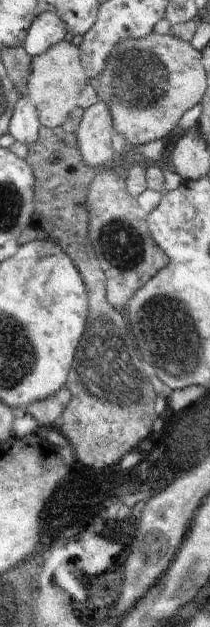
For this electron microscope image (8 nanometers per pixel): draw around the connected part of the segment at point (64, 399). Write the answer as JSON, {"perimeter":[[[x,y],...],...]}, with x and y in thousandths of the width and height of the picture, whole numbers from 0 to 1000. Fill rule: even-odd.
{"perimeter":[[[295,619],[276,630],[248,630],[248,633],[81,652],[81,665],[152,662],[181,671],[190,683],[286,676],[305,654],[324,649],[324,640],[333,640],[333,624]]]}

